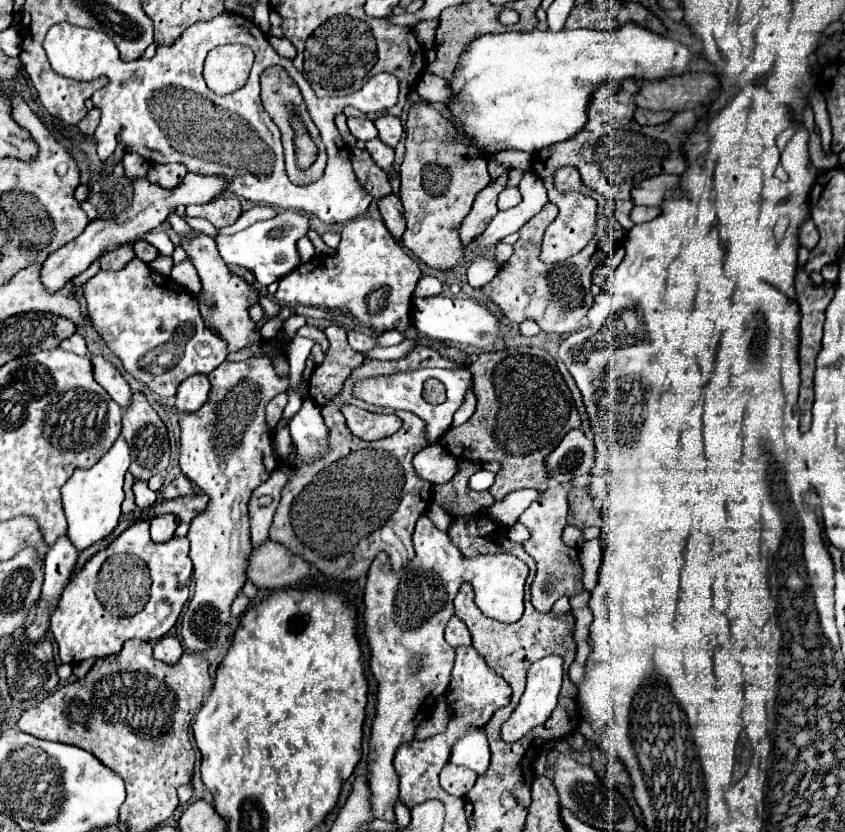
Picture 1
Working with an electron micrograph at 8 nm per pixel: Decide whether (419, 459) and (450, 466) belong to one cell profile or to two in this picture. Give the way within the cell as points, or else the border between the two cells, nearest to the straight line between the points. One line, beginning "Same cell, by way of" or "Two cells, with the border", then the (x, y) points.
Same cell, by way of (434, 464)

